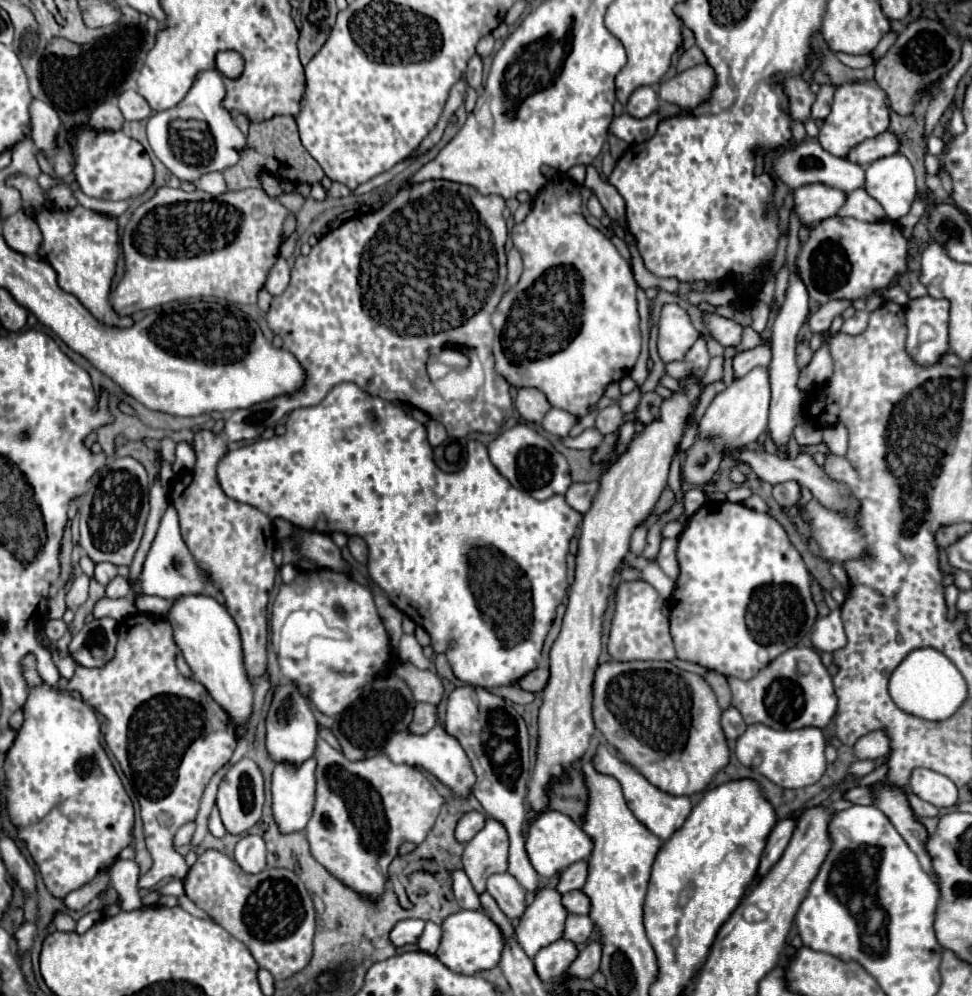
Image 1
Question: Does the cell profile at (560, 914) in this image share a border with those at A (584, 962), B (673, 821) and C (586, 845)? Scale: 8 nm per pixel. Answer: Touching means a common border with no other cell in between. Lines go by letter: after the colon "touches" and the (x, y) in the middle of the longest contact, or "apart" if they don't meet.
A: apart
B: apart
C: touches (552, 875)

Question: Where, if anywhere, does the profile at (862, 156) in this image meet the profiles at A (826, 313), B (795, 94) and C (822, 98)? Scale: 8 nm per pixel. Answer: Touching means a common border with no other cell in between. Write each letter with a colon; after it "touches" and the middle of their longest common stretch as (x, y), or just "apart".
A: apart
B: apart
C: apart

